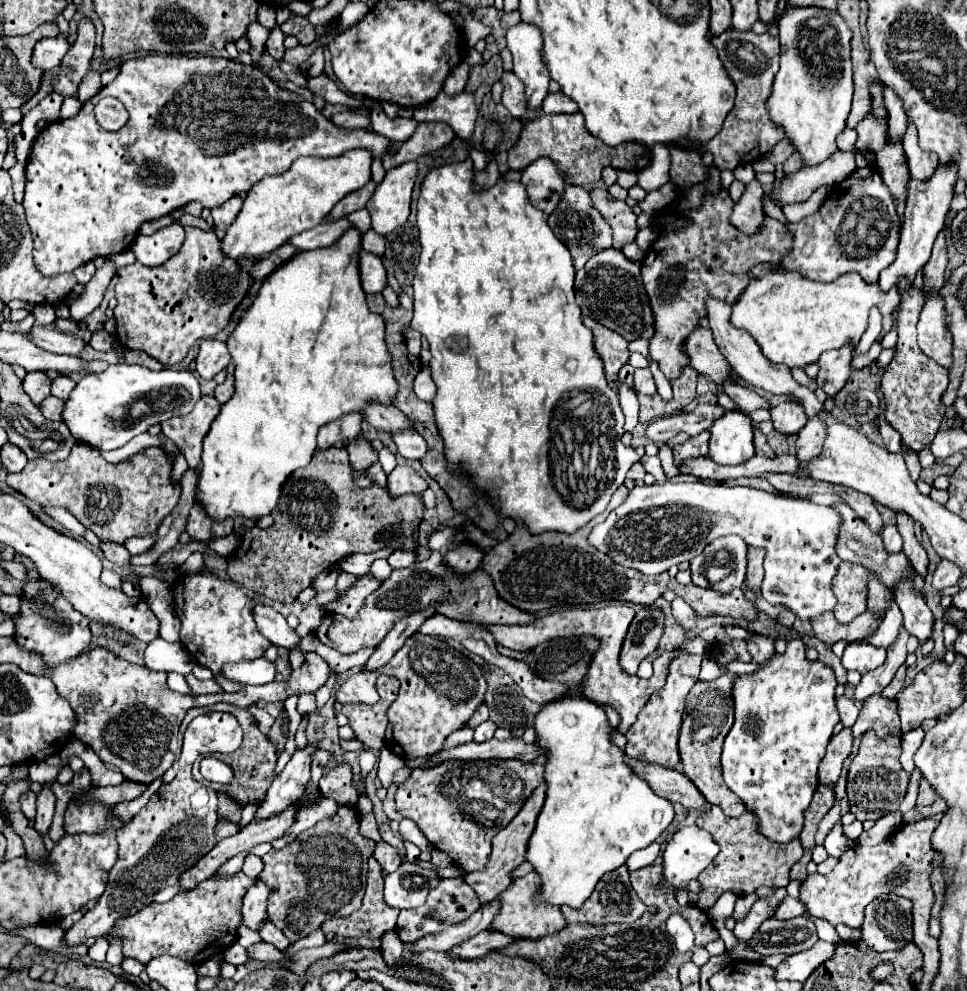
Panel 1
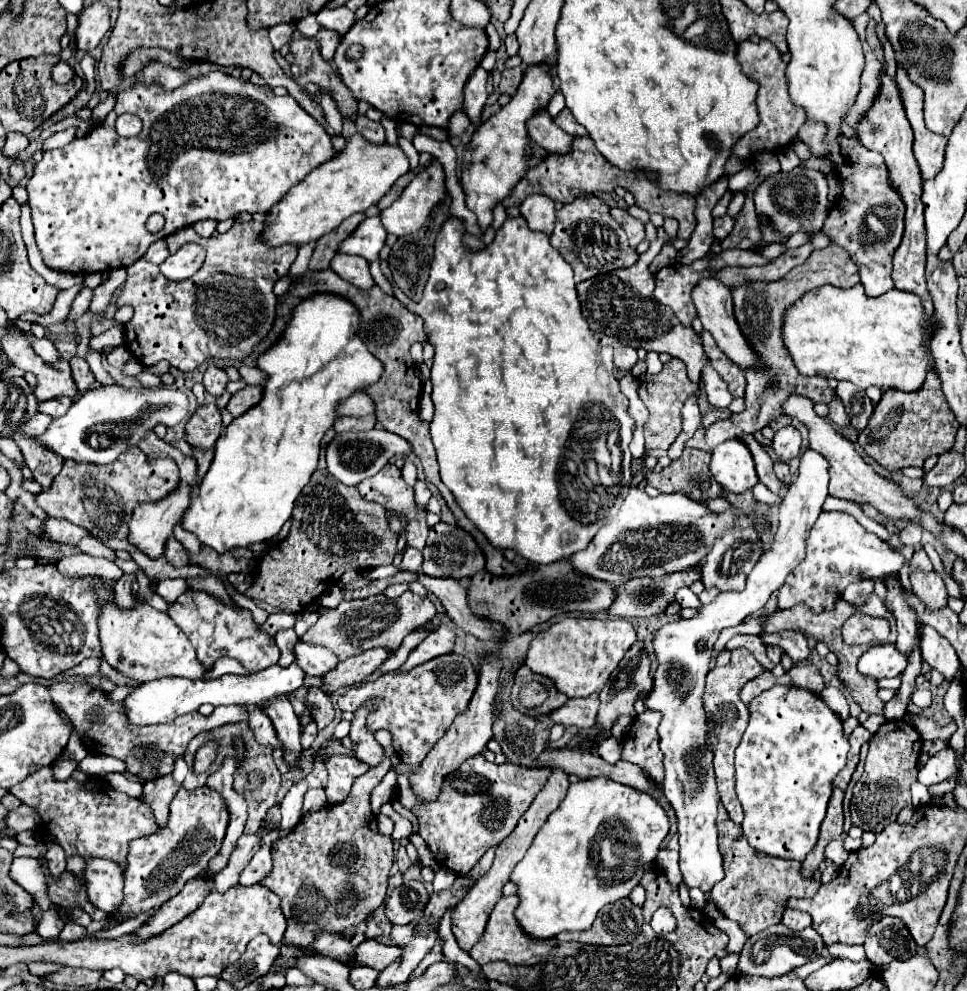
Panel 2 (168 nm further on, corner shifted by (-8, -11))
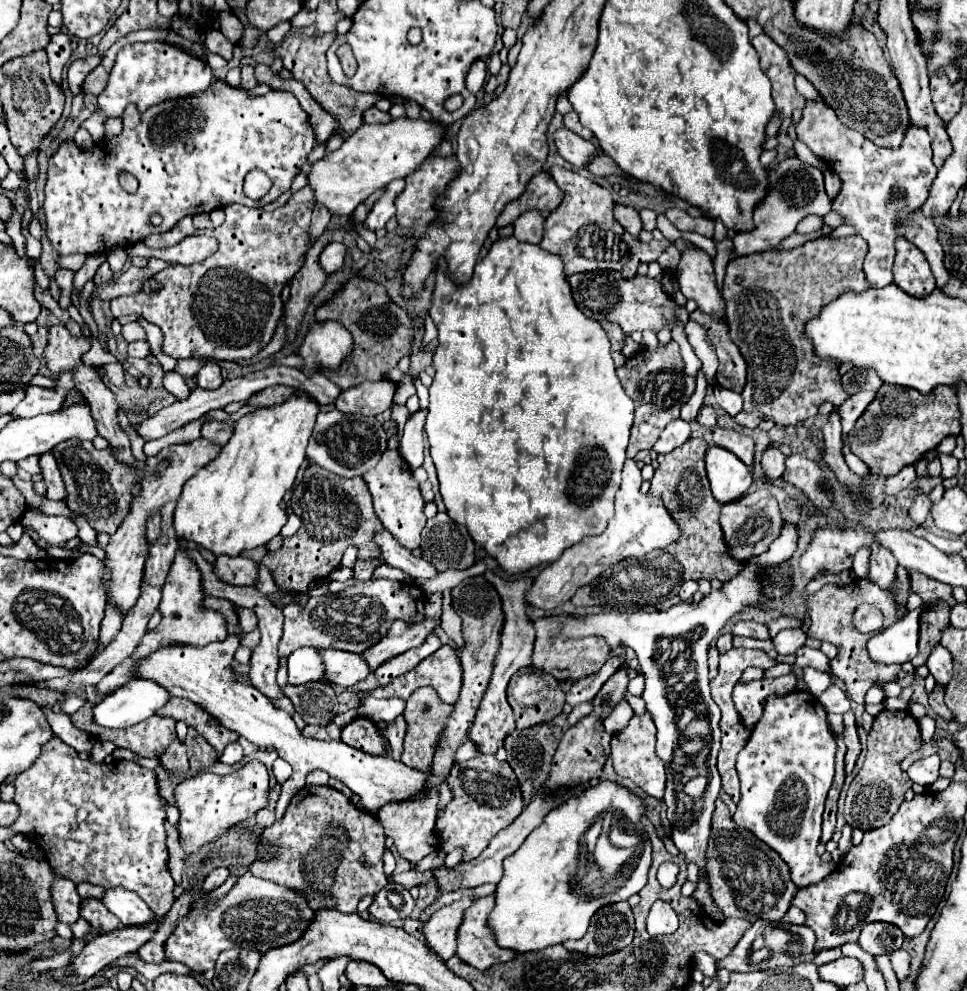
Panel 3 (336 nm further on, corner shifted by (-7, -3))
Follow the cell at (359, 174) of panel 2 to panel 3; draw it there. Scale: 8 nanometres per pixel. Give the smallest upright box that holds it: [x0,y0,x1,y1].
[308,117,446,215]

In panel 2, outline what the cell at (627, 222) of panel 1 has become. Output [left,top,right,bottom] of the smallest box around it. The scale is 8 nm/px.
[611,207,645,249]

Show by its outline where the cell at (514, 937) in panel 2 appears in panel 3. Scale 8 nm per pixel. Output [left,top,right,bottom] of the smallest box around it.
[456,895,516,971]

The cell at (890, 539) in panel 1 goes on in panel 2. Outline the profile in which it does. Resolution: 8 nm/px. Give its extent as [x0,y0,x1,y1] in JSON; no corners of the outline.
[899,523,921,547]

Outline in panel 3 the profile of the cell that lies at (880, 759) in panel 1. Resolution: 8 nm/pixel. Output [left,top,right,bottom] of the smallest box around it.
[844,711,922,831]

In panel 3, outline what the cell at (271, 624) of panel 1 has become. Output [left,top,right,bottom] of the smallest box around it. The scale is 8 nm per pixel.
[318,649,370,687]

